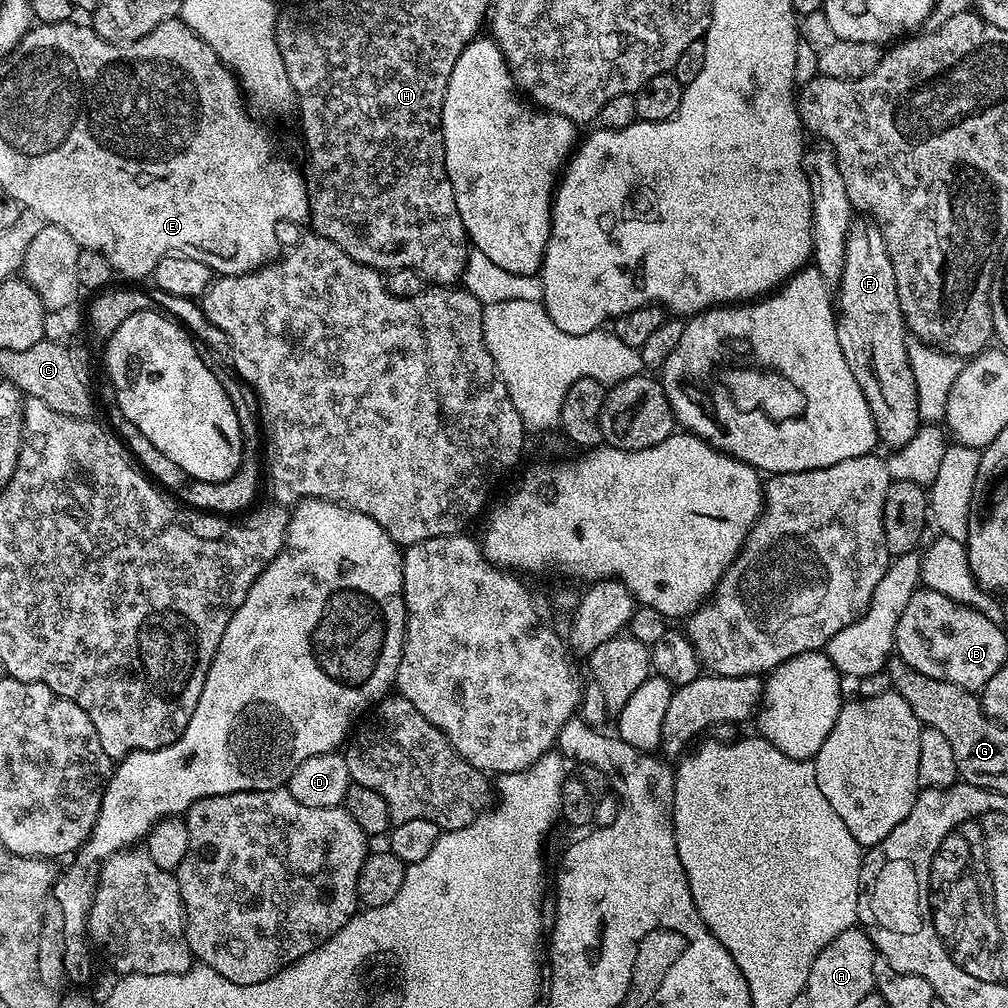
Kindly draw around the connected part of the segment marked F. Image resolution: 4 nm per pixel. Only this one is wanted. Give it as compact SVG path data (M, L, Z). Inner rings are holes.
M859 220L848 227L846 258L838 281L838 346L842 346L850 371L858 386L862 386L879 443L885 444L888 450L895 450L906 446L922 425L914 374L908 360L910 340L906 335L894 282L894 266L886 242L875 223Z

